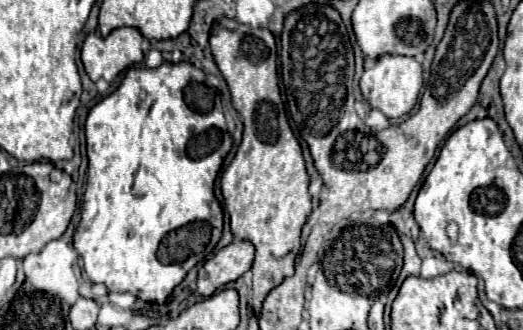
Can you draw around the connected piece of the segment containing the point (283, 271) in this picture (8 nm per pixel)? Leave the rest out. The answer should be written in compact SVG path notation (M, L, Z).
M219 19L211 27L211 51L215 57L215 63L225 77L231 97L233 97L233 107L243 119L243 141L237 149L237 155L233 163L223 171L221 177L221 193L225 197L227 211L231 215L231 231L237 239L247 239L255 245L255 261L253 261L253 299L251 307L255 313L261 311L261 303L267 297L267 293L277 287L287 275L293 275L293 263L295 257L301 249L299 235L301 227L307 221L313 203L309 195L309 175L305 169L305 159L301 153L301 145L297 137L293 135L293 129L289 127L287 115L285 115L285 105L281 101L279 93L279 75L277 75L277 47L275 47L275 37L271 35L269 29L253 29L241 23L235 23L235 19Z

